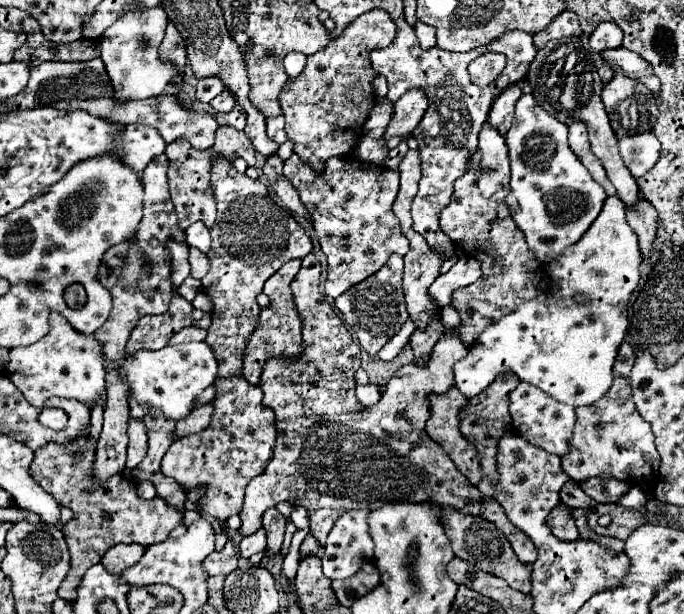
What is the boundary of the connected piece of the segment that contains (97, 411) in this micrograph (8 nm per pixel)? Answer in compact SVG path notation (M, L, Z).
M94 406L92 408L92 416L90 416L90 438L96 442L102 430L102 406Z

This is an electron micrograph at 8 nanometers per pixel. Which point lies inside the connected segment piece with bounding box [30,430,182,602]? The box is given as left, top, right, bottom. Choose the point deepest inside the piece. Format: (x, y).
(105, 514)

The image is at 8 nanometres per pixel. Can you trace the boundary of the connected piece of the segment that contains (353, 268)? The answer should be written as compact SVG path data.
M292 154L284 162L284 176L300 192L302 204L306 204L314 218L322 252L328 258L328 280L324 284L326 296L338 298L354 284L366 280L386 264L390 254L406 256L410 244L392 212L400 178L396 172L390 172L384 166L364 164L362 160L336 156L324 162L322 172L316 172L302 162L298 154Z

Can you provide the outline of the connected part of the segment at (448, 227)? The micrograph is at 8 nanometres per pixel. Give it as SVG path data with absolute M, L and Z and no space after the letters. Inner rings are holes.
M486 122L478 134L478 148L470 156L470 168L454 182L450 204L440 212L442 232L466 254L482 262L482 278L470 286L454 292L452 304L462 318L462 340L472 344L486 326L498 322L502 316L516 312L520 304L538 294L542 266L530 256L522 230L514 224L506 194L510 192L510 160L504 136Z

